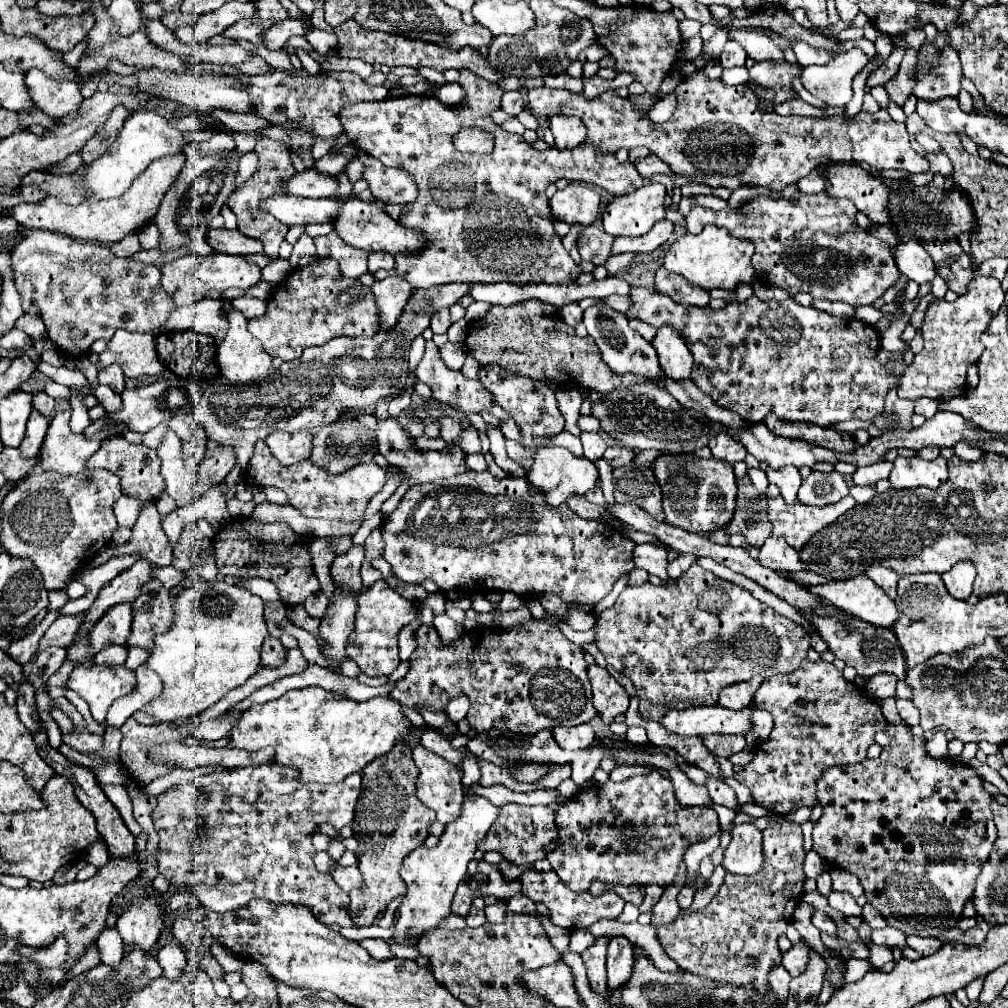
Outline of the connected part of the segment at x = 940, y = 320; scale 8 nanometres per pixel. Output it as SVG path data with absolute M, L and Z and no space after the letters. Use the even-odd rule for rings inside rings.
M974 278L968 284L968 292L958 296L954 302L932 300L926 310L922 336L924 348L914 356L914 362L906 368L900 378L898 396L900 398L920 398L928 396L932 400L952 400L962 394L966 380L966 364L972 364L984 352L980 336L986 332L992 316L1004 302L1002 284L996 278Z

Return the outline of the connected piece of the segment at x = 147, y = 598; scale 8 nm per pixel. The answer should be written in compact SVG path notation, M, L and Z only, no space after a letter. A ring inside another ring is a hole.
M156 578L142 586L142 594L132 602L132 634L128 636L128 646L138 646L152 650L154 636L164 634L174 624L174 598L170 590L164 588Z

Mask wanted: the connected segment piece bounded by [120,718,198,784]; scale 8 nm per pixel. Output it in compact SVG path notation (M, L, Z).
M130 718L122 728L122 744L120 744L120 762L128 768L128 774L140 784L150 784L152 780L168 774L172 768L164 764L152 764L148 758L148 748L164 742L180 742L190 736L198 726L198 718L186 726L172 724L154 724L144 726Z

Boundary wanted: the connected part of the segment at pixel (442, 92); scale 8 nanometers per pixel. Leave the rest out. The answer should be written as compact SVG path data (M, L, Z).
M446 84L444 88L438 88L434 96L450 106L462 104L464 102L464 88L460 88L460 84Z

